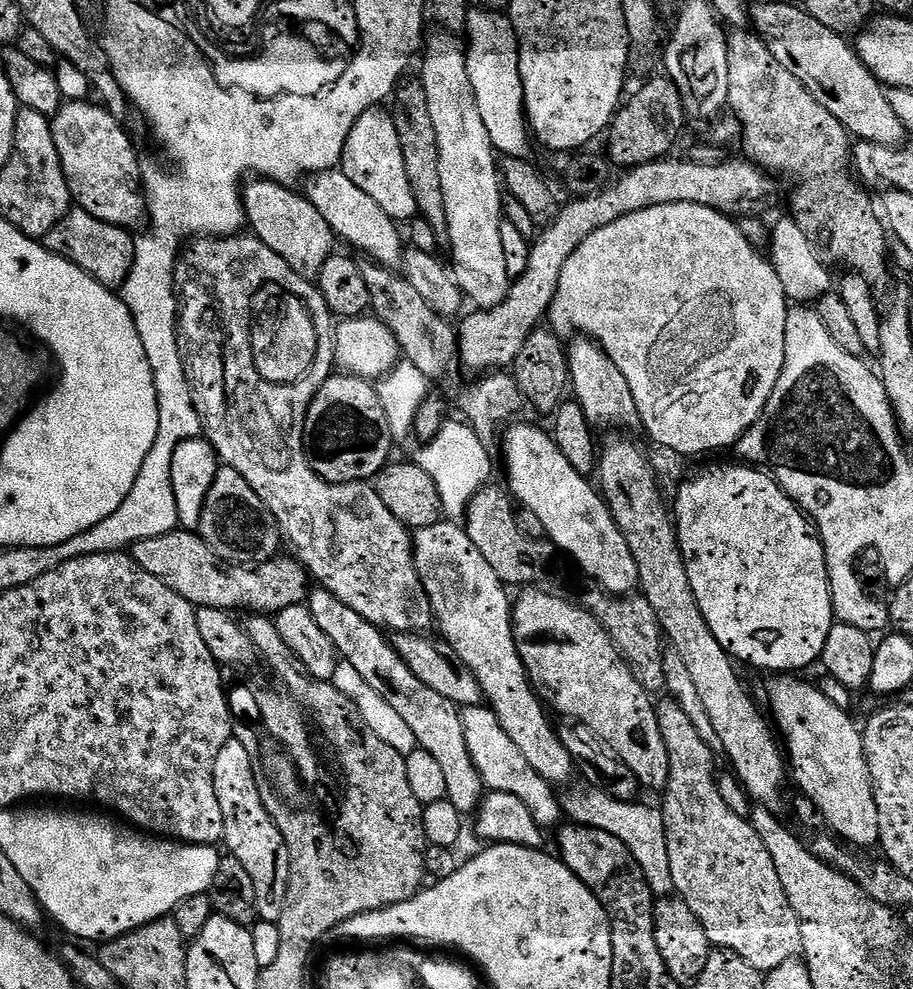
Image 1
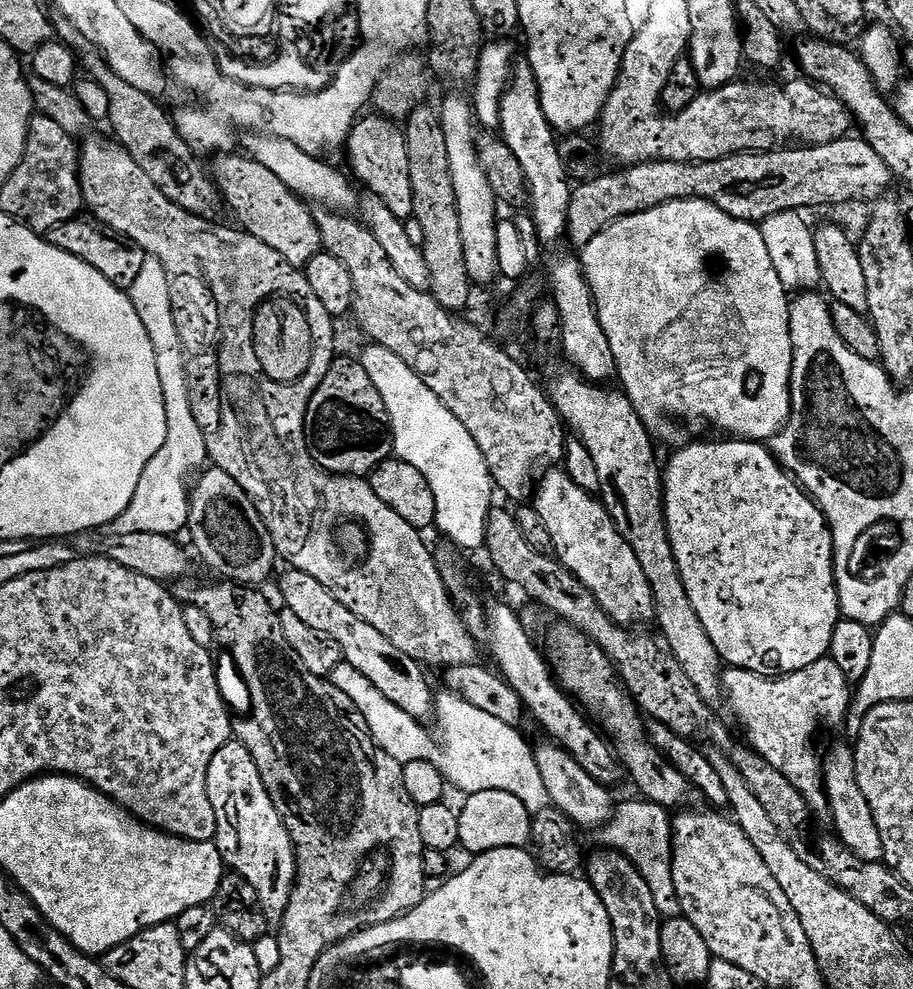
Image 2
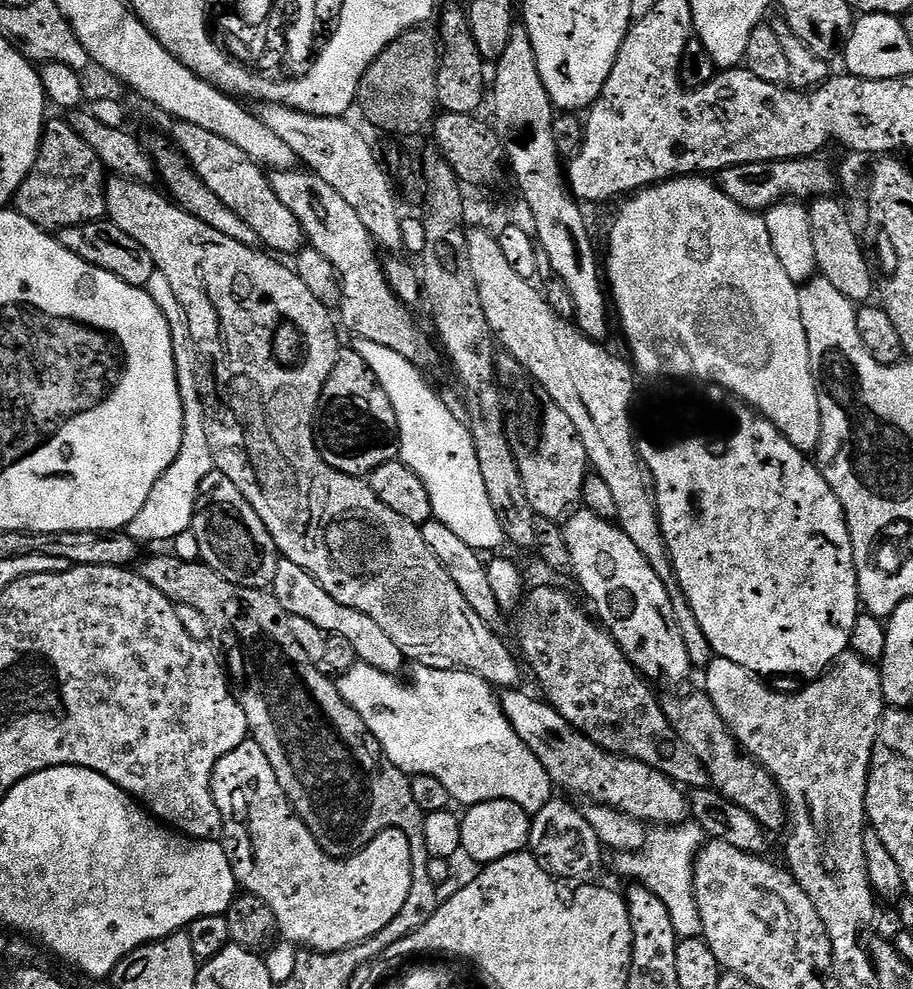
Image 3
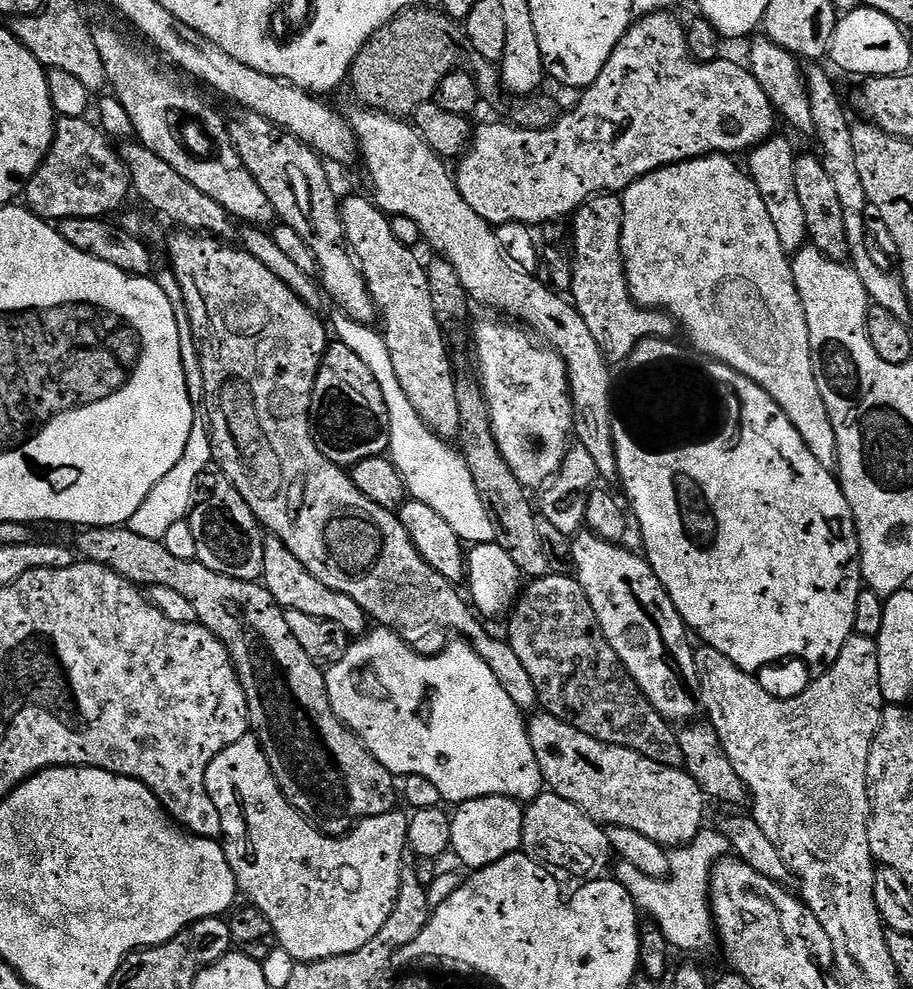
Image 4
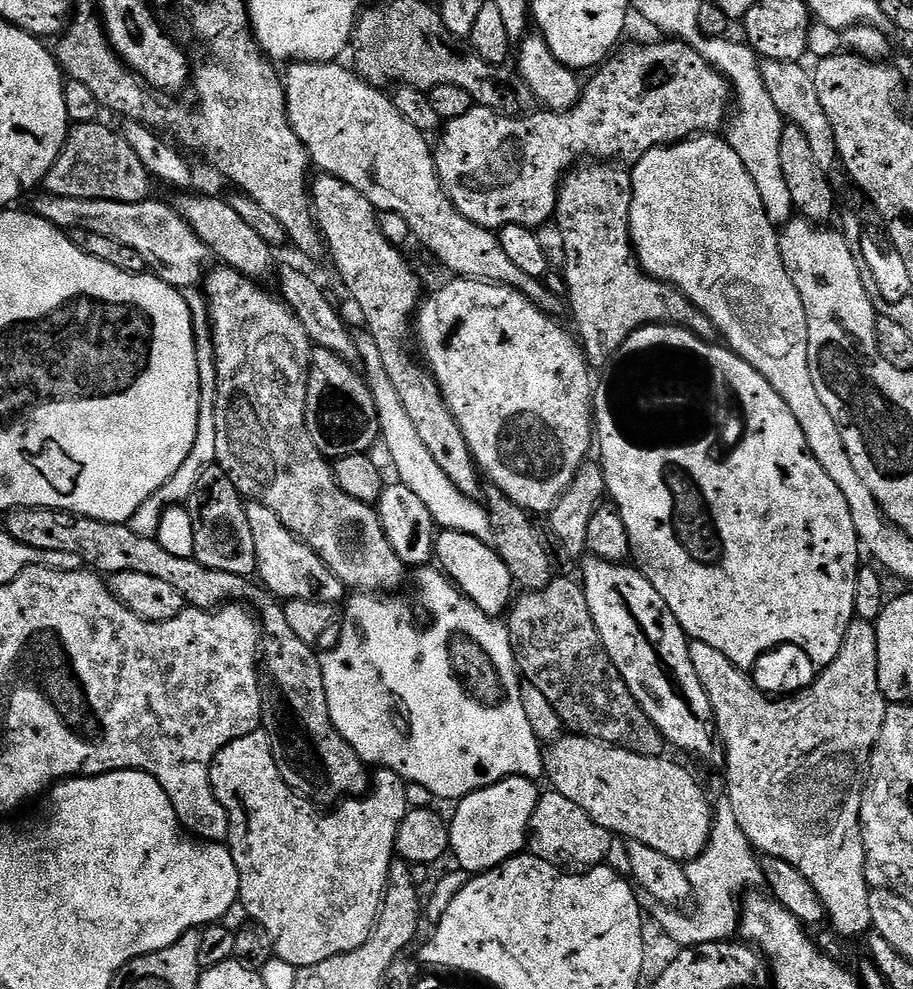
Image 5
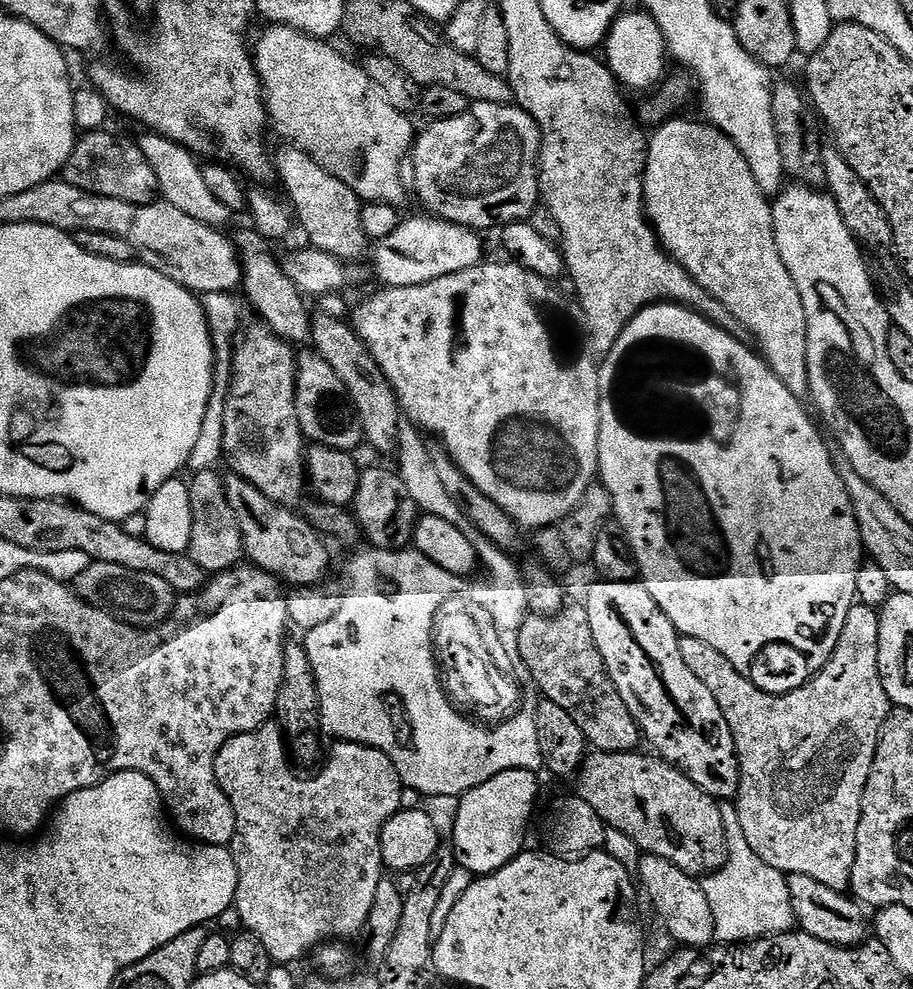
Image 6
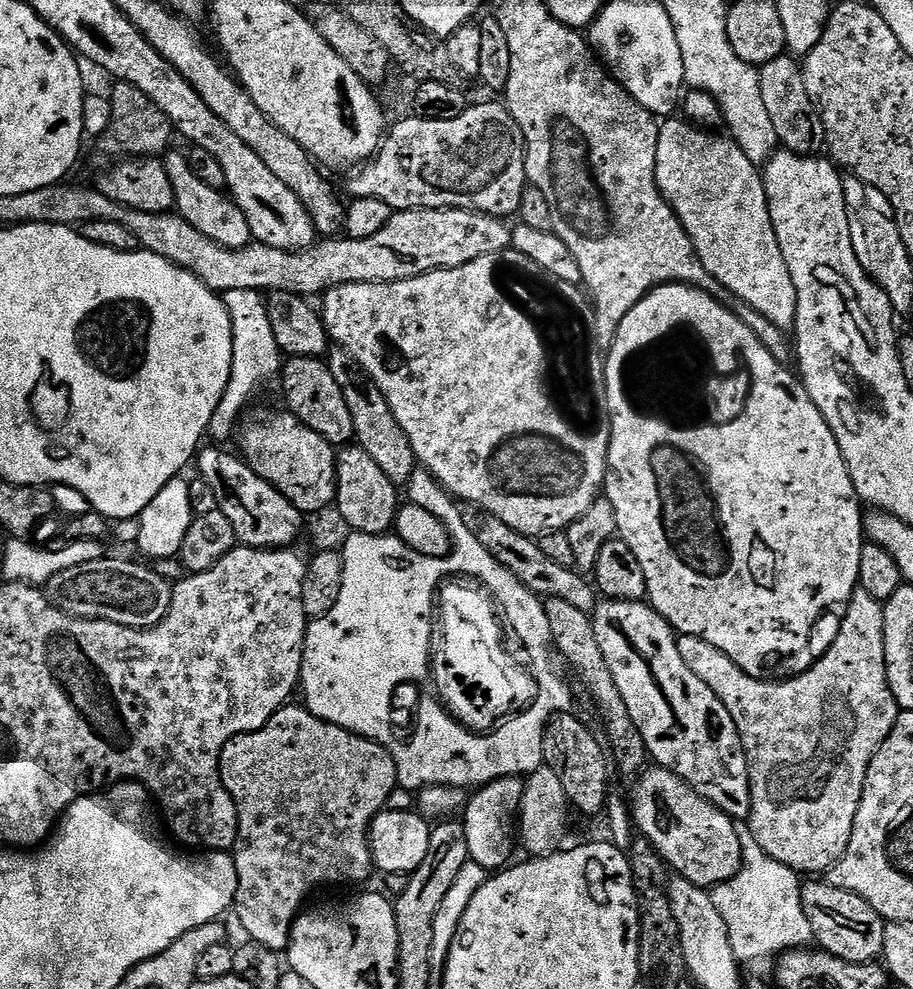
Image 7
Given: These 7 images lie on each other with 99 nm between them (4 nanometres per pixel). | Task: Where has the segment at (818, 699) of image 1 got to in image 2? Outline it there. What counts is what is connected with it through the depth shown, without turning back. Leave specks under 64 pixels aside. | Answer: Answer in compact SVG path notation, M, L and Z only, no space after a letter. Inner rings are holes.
M838 746L825 757L822 768L825 796L828 799L829 815L832 816L837 837L852 852L864 861L879 863L884 858L881 834L874 822L873 811L858 784L855 753L848 747Z

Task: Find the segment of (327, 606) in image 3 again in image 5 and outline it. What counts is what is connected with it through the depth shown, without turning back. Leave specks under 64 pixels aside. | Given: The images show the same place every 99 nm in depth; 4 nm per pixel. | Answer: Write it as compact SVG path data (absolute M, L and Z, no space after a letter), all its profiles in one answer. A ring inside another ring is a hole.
M249 503L246 507L246 518L250 518L250 531L254 538L259 583L273 596L284 602L309 600L334 605L339 605L345 599L345 584L324 565L322 558L310 545L286 530L286 526L282 526L282 518L278 518L274 510L261 504Z

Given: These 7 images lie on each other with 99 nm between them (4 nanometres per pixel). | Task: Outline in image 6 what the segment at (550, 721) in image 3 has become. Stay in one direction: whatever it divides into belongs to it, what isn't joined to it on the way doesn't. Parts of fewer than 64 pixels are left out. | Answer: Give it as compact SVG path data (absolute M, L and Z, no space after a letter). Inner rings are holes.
M640 750L622 753L593 751L580 767L578 779L575 781L577 782L575 791L597 811L598 818L604 820L613 833L616 831L629 836L641 848L639 850L641 853L666 858L666 862L674 862L678 870L697 878L716 872L728 857L728 843L720 804L679 768L666 760L661 760L655 754L643 756L641 752Z

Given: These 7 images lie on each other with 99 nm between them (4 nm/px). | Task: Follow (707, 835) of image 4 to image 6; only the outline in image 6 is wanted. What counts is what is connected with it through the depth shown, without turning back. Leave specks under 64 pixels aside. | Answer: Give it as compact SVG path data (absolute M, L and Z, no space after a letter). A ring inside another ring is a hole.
M721 803L720 809L726 830L728 857L719 870L708 873L702 880L706 902L710 902L710 914L714 914L716 940L747 942L777 932L793 931L796 915L790 902L788 876L774 870L774 866L766 866L766 862L750 850L750 842L746 842L746 834L742 834L742 822L738 822L735 803Z

